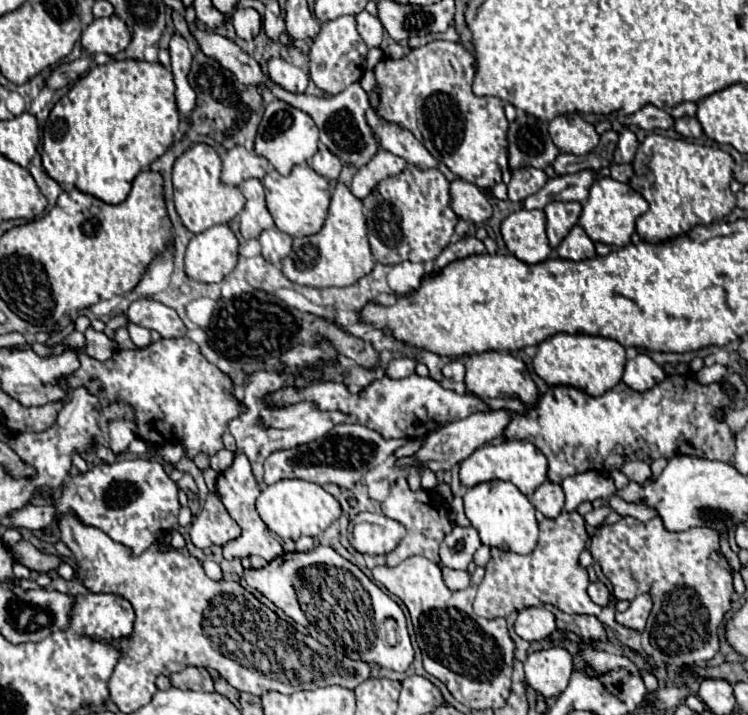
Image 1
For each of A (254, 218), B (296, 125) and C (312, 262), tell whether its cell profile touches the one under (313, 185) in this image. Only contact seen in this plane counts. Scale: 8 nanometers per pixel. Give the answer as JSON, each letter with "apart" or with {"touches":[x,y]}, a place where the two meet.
{"A":{"touches":[268,210]},"B":{"touches":[289,172]},"C":{"touches":[320,227]}}

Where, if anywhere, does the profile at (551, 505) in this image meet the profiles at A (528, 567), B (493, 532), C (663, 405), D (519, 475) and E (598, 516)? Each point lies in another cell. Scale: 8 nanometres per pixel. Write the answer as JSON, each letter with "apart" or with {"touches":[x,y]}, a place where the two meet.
{"A":{"touches":[547,516]},"B":{"touches":[532,504]},"C":{"touches":[554,481]},"D":{"touches":[538,487]},"E":"apart"}

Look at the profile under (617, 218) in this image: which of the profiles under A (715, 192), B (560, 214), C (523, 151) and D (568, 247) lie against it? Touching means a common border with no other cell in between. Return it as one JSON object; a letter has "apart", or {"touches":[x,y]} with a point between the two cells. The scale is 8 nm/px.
{"A":{"touches":[644,200]},"B":{"touches":[580,213]},"C":"apart","D":{"touches":[586,233]}}

